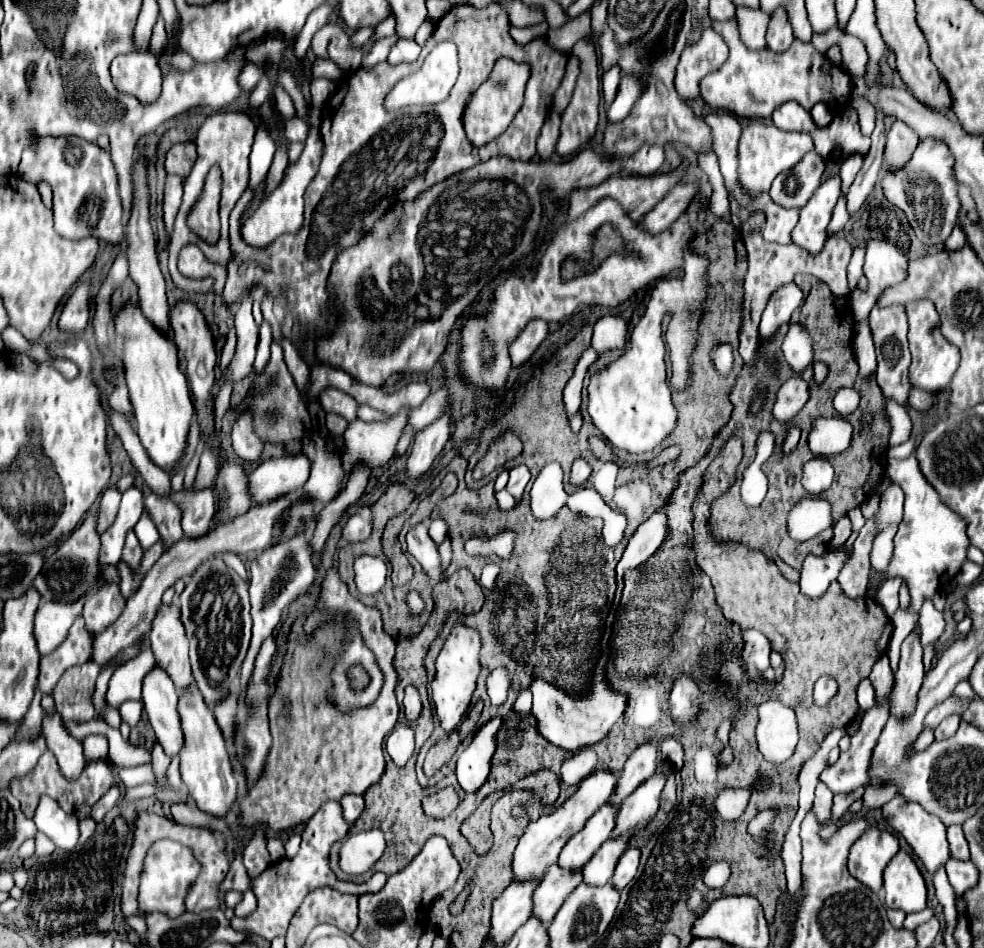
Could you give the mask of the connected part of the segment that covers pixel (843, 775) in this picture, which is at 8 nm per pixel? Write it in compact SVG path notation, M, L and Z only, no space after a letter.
M886 699L882 705L874 705L872 709L866 711L866 715L864 715L864 719L862 719L858 731L852 735L852 745L850 745L850 749L844 751L844 753L840 753L840 759L836 761L836 765L828 765L828 767L822 771L820 779L828 785L828 789L830 789L834 795L838 795L838 793L852 793L854 789L858 789L858 787L862 787L862 785L868 783L868 769L870 769L872 751L874 751L874 747L876 747L876 743L878 743L878 737L880 737L880 733L882 733L882 727L884 727L886 719L888 719L888 699Z

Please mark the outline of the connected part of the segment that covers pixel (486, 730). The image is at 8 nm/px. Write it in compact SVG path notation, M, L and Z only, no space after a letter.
M494 717L492 721L482 725L476 731L472 743L460 755L456 765L456 779L464 791L472 793L478 787L482 787L484 781L488 779L492 755L496 753L496 737L498 737L500 725L502 725L500 717Z

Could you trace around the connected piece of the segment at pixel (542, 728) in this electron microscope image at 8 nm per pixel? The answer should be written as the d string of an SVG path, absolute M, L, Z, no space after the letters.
M534 679L530 691L534 695L534 707L532 707L532 715L536 717L536 729L538 733L552 745L566 749L570 753L574 753L576 749L594 745L598 741L602 741L612 725L624 715L626 711L626 703L628 703L628 695L616 691L616 689L608 689L608 681L602 681L602 695L596 693L594 695L586 695L586 697L570 697L566 691L546 683L544 679Z

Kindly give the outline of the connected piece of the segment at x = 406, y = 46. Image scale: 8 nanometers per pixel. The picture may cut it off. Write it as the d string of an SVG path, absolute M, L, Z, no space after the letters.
M402 39L392 47L392 51L388 55L388 61L390 63L414 61L414 59L418 59L418 55L420 55L420 45L414 39Z

